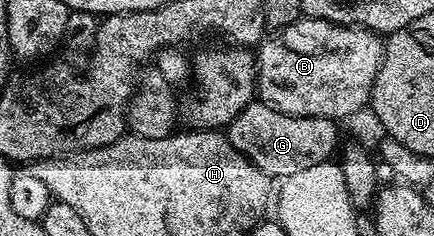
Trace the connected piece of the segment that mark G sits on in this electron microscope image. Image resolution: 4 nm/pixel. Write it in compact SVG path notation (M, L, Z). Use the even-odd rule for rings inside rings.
M251 102L228 125L228 135L232 146L246 155L264 175L285 178L300 170L308 170L308 166L327 163L333 157L330 155L333 152L335 155L340 148L338 127L328 118L289 116L267 104Z

